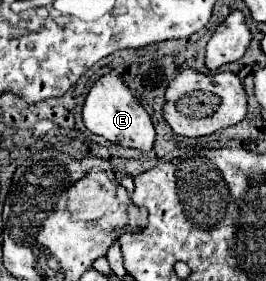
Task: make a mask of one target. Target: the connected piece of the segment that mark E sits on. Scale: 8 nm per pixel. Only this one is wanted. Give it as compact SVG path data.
M110 70L108 74L104 74L102 78L98 78L94 82L94 86L90 88L90 92L86 96L86 102L84 102L84 108L82 108L82 118L84 118L86 128L92 134L104 136L106 140L122 144L122 146L138 148L142 152L152 150L152 144L154 144L152 118L144 110L144 106L136 100L136 96L132 94L124 76L118 74L116 70Z

